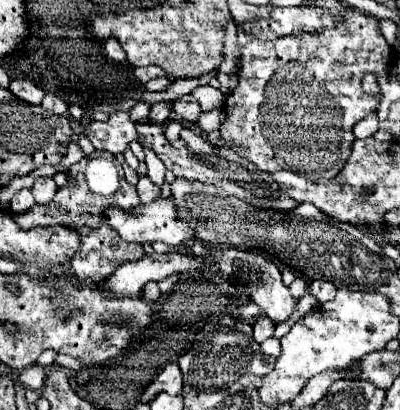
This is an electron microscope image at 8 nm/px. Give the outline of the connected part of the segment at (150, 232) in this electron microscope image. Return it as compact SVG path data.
M173 196L157 198L149 204L141 204L133 210L129 210L129 212L125 212L121 208L111 208L111 212L107 214L107 220L109 220L109 226L115 228L121 238L133 240L133 242L157 242L157 240L161 240L169 246L179 246L179 244L185 244L187 240L195 238L193 226L179 218Z

